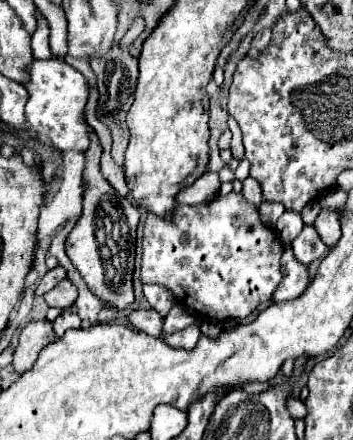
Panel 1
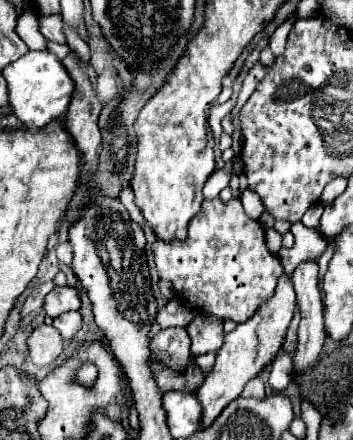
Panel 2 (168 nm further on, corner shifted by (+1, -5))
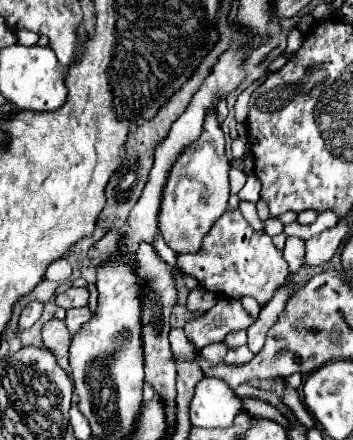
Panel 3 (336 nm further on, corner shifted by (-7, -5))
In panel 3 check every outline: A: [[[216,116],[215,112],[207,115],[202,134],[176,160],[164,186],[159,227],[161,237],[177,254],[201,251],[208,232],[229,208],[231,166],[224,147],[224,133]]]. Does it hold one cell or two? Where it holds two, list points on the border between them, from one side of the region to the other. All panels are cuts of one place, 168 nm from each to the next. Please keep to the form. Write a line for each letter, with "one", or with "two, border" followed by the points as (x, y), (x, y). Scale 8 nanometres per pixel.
A: one

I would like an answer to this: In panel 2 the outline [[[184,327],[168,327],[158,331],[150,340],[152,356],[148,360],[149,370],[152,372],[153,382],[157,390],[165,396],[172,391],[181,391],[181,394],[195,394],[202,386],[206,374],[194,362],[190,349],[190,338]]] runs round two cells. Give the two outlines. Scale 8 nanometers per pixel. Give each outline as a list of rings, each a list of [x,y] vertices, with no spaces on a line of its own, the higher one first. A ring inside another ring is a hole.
[[[168,327],[158,331],[150,340],[153,356],[169,363],[176,371],[185,371],[189,359],[193,358],[190,349],[190,338],[184,327]]]
[[[153,355],[150,356],[148,365],[152,372],[153,382],[156,383],[157,390],[163,396],[172,391],[181,391],[181,394],[195,394],[206,377],[204,371],[201,371],[194,362],[194,358],[189,359],[185,371],[181,372]]]

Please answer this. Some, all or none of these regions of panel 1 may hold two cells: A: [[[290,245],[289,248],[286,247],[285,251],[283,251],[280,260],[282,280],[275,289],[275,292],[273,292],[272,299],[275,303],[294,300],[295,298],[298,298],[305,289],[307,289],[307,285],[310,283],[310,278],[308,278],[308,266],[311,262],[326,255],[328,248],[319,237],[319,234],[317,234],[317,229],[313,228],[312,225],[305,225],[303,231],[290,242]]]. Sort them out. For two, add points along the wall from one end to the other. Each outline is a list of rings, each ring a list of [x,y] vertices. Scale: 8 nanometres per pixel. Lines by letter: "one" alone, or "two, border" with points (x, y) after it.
A: two, border (290, 246), (292, 254), (307, 266)

